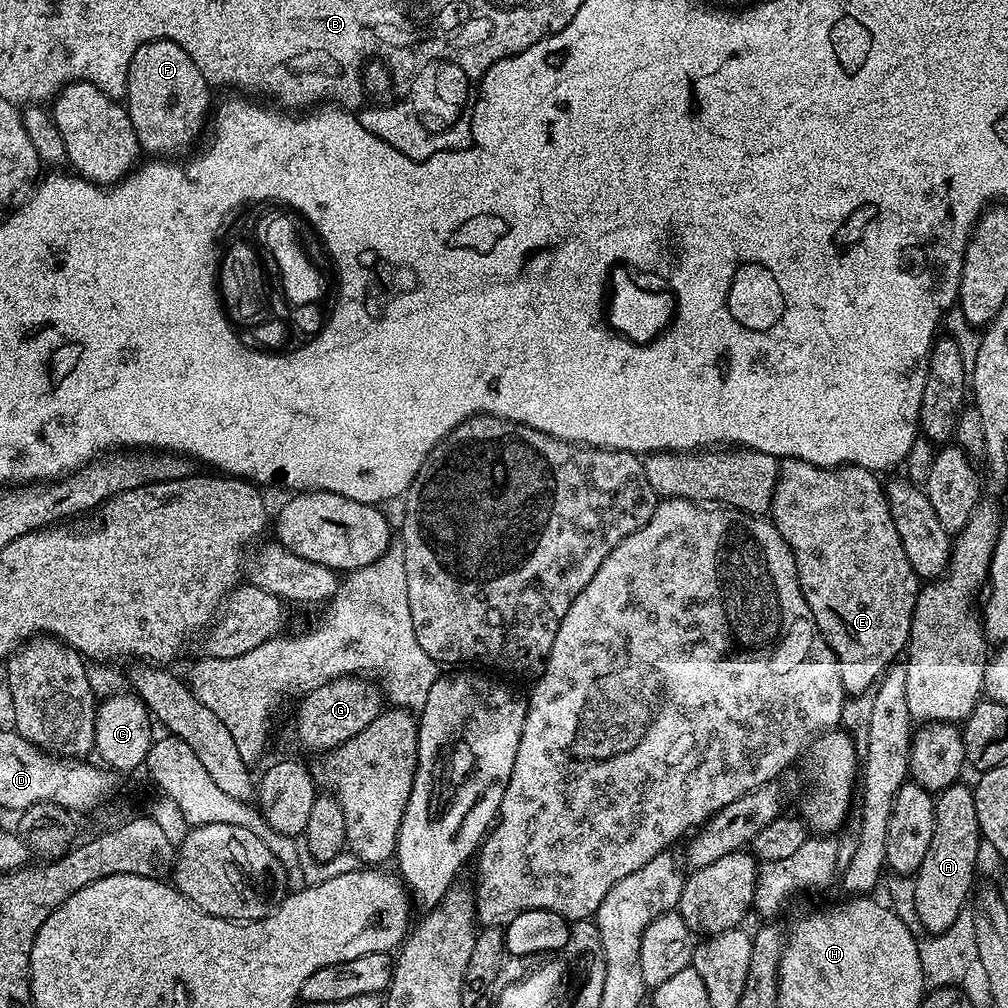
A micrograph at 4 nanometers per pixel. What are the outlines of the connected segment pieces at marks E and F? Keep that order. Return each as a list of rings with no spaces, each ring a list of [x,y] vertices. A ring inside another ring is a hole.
[[[781,459],[780,473],[778,474],[778,482],[776,483],[770,509],[772,523],[775,524],[778,534],[782,534],[786,546],[792,551],[792,557],[796,563],[798,578],[800,579],[800,589],[810,606],[810,614],[814,614],[814,622],[818,626],[822,638],[828,643],[832,653],[836,655],[840,687],[847,695],[849,692],[852,696],[860,696],[864,691],[867,693],[879,681],[880,677],[888,671],[890,663],[899,657],[896,655],[899,652],[901,655],[907,649],[910,622],[914,614],[914,602],[918,598],[922,587],[922,581],[916,575],[914,566],[910,566],[910,558],[906,558],[906,550],[902,550],[902,538],[898,538],[898,530],[894,530],[894,518],[890,518],[888,493],[882,480],[880,484],[880,480],[881,477],[877,473],[870,471],[869,468],[860,468],[856,464],[842,464],[839,468],[819,468],[810,462]]]
[[[148,40],[142,46],[138,46],[138,50],[134,50],[134,58],[130,58],[130,70],[128,71],[128,85],[124,91],[123,99],[126,101],[126,107],[128,109],[128,117],[130,118],[130,126],[134,126],[134,134],[138,138],[141,149],[148,154],[159,154],[164,158],[172,158],[177,154],[175,152],[187,153],[192,143],[200,136],[200,131],[205,131],[206,125],[210,120],[210,113],[214,108],[214,99],[212,100],[212,92],[210,89],[210,82],[204,76],[204,69],[194,58],[190,58],[187,48],[178,46],[178,42],[173,40]]]

